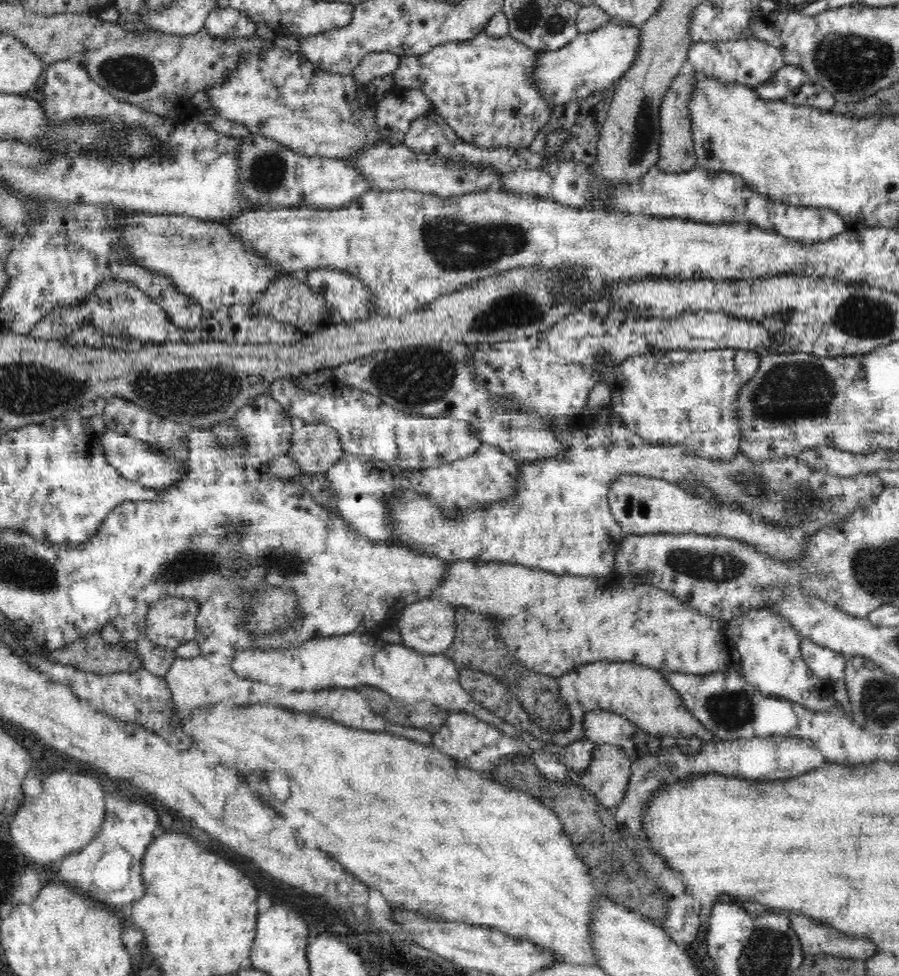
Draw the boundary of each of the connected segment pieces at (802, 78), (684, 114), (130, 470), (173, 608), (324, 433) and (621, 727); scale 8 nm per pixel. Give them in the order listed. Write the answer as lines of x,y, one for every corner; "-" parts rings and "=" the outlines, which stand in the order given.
785,64
773,74
771,79
754,89
764,100
782,100
806,82
808,82
808,75
802,68
=
679,73
667,90
659,110
660,118
660,150
655,166
662,172
690,172
696,168
697,158
693,147
691,131
691,112
689,100
695,87
695,73
=
105,430
100,435
101,449
105,454
108,464
111,464
118,472
128,480
138,481
142,486
156,489
168,488
172,483
185,475
187,462
176,462
173,458
152,450
145,442
120,435
119,432
=
166,596
149,605
146,630
152,643
173,652
190,642
193,624
199,613
199,604
191,598
=
306,424
292,431
289,454
305,473
324,473
346,452
328,424
=
593,710
584,715
583,722
585,739
594,742
596,745
610,744
618,746
623,750
625,756
632,762
641,758
645,752
647,752
647,734
618,713
612,711

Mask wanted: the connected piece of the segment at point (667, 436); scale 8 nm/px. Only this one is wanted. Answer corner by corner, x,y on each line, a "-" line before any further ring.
749,350
645,352
619,364
610,405
626,428
648,444
681,446
708,460
732,460
741,446
737,398
759,364
760,355

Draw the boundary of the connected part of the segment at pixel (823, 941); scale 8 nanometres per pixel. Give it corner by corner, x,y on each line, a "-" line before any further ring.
790,916
791,927
800,939
802,954
816,956
816,954
832,955
858,960
867,960
876,954
876,946
866,940
858,940
828,926
816,924
808,916

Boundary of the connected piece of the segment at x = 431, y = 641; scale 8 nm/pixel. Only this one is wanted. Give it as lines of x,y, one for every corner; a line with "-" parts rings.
429,597
403,608
395,617
395,624
400,630
402,644
408,648
426,654
444,653
455,637
455,607

